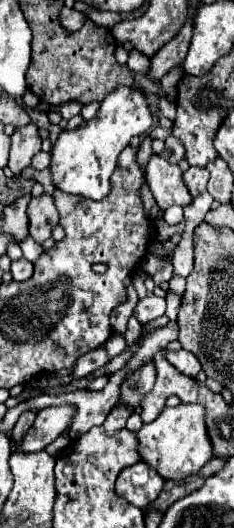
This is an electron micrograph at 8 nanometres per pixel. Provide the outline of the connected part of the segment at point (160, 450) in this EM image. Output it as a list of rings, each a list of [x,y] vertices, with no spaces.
[[[179,404],[165,408],[153,422],[143,424],[139,430],[139,454],[143,462],[155,468],[165,480],[181,480],[199,472],[211,458],[211,438],[207,438],[205,410],[199,404]]]

